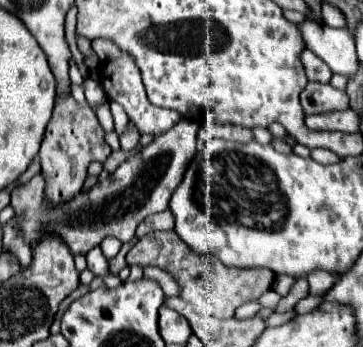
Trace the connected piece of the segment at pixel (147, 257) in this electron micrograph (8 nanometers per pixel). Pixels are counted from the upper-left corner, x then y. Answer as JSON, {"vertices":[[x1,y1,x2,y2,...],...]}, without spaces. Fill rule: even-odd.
{"vertices":[[170,210,148,216,136,230,136,238,140,240,130,248,126,262,128,266,142,266,142,268,160,266,162,270,170,270,172,278,180,286,180,298,192,304,192,308,198,314,210,314,214,318,232,318,238,306,258,300,258,276,260,276,260,296,272,288,274,284,272,270,266,270,266,268,240,270,240,268,228,268,220,260,214,260,214,258,210,262,206,262,204,256,190,258,188,246,170,228,174,228,174,216,170,214],[154,230,168,230,168,232,154,232]]}

